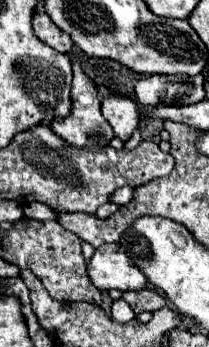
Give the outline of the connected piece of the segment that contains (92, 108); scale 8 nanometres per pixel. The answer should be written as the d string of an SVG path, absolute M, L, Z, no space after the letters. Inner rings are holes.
M73 60L73 80L71 96L73 96L73 108L71 108L71 114L63 120L53 120L51 124L51 130L61 136L67 144L73 144L75 148L87 148L87 146L105 146L109 144L109 140L113 138L113 130L111 126L107 124L107 120L103 118L101 114L101 100L99 100L99 94L95 90L95 84L85 76L83 68L81 68L81 62L79 60Z

